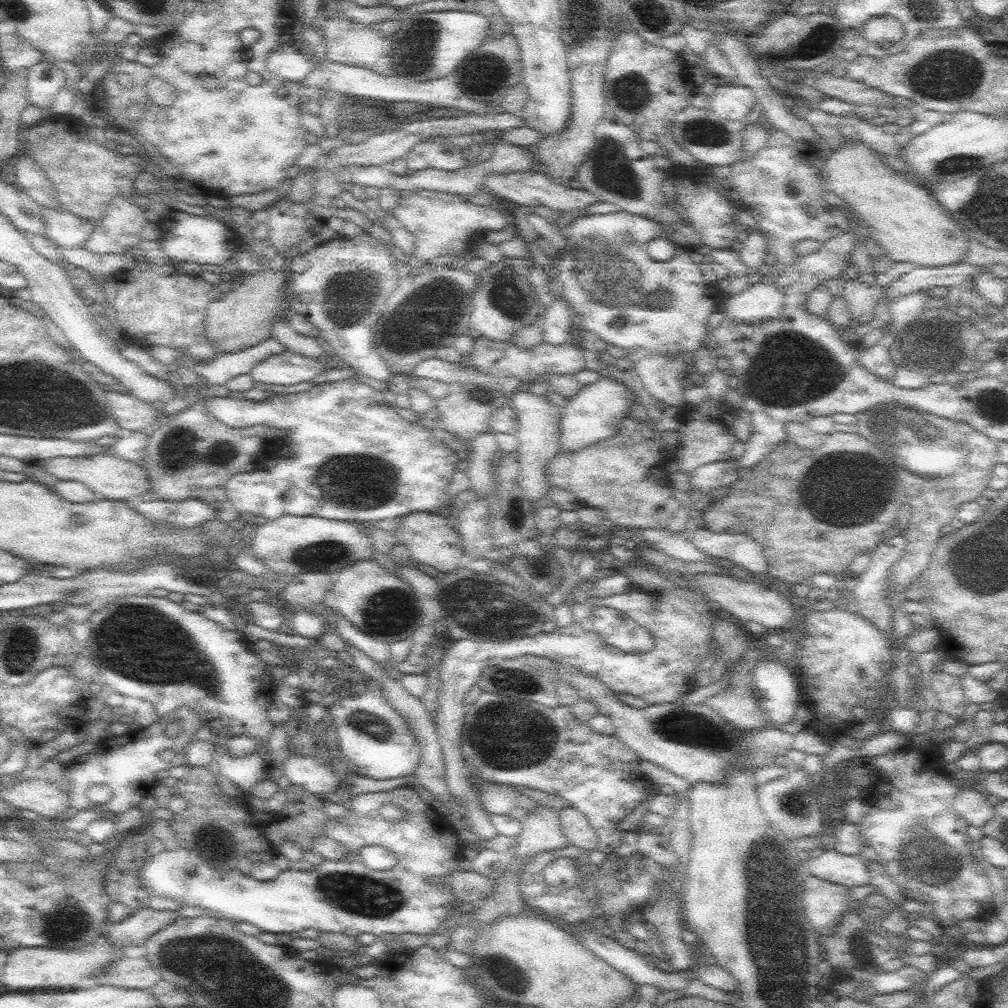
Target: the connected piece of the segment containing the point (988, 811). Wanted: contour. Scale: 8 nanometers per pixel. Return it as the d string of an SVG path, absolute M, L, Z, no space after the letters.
M972 784L965 785L955 796L954 808L969 825L982 829L996 814L995 805L986 796L987 793L982 789L973 788Z

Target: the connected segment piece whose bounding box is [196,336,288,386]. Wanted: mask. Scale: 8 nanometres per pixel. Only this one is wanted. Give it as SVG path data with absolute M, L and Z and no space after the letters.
M269 336L268 340L246 350L224 354L204 365L197 363L196 370L208 384L220 386L220 384L226 384L231 378L251 373L258 362L274 354L280 354L286 349L288 349L286 344Z

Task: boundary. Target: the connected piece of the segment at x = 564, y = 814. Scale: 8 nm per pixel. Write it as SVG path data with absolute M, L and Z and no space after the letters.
M572 806L560 810L560 820L568 842L590 853L597 850L599 834L592 828L587 815Z

